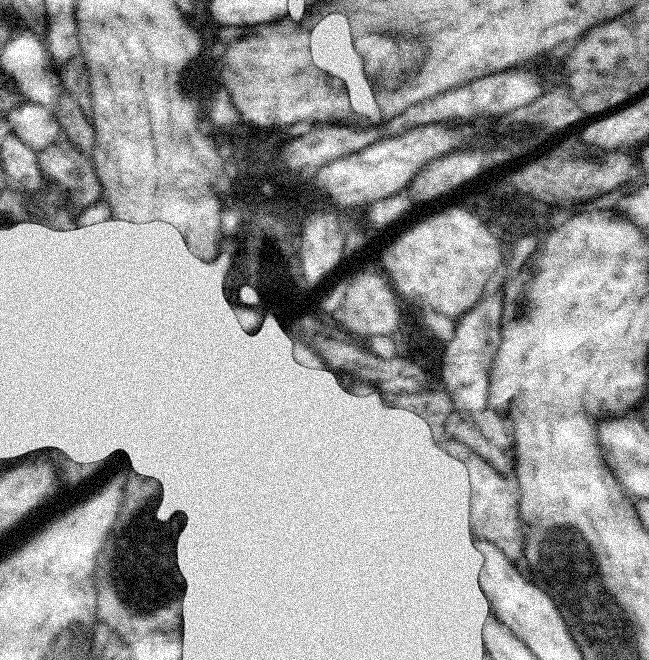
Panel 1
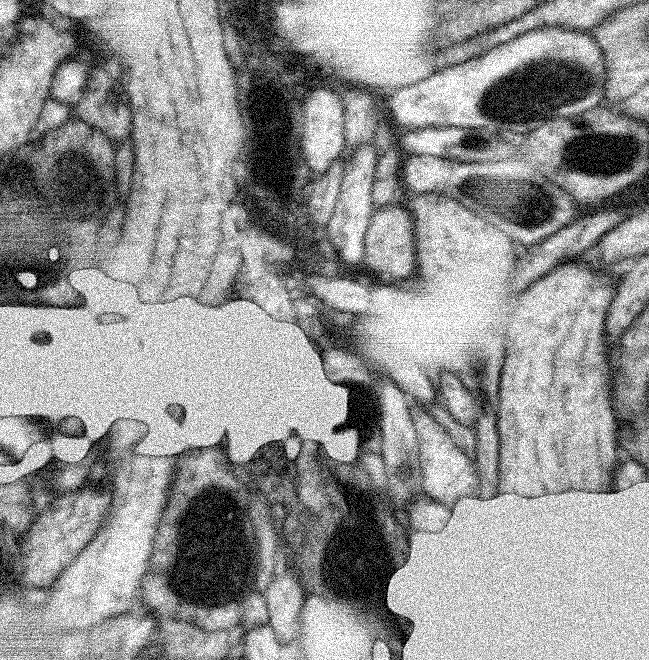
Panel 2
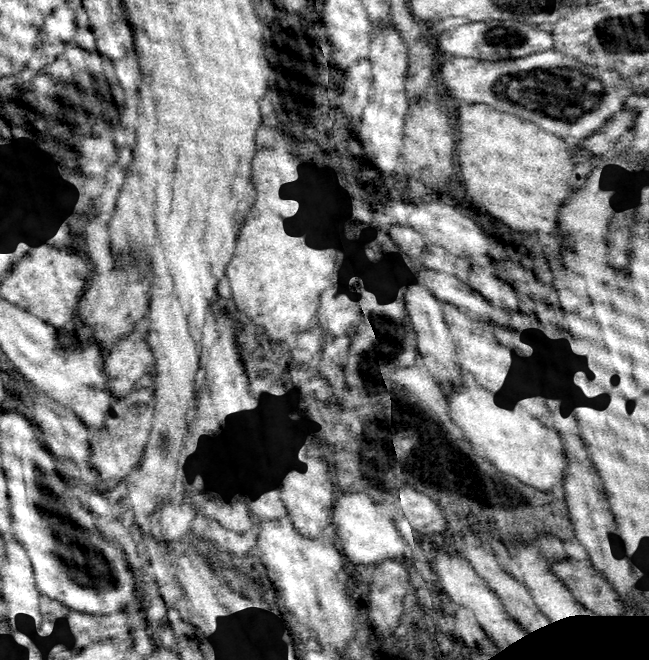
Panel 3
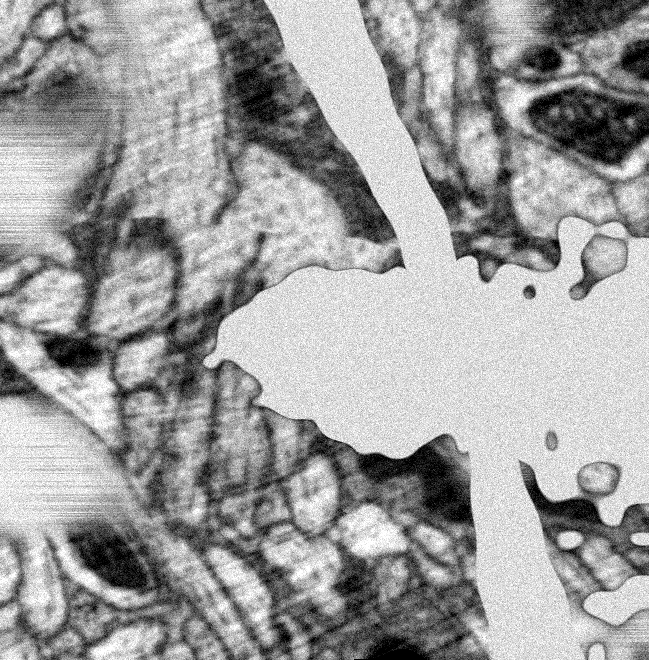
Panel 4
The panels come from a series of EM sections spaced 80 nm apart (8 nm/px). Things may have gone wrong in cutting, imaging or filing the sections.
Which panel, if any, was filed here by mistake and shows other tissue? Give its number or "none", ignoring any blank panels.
none

